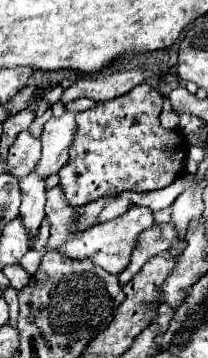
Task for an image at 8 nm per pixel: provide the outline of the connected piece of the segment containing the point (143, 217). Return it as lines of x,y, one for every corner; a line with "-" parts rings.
129,206
129,210
109,222
101,222
101,224
95,224
79,234
75,234
75,238
71,238
71,242
65,242
63,246
57,248
59,254
63,256
69,256
69,258
75,258
75,260
91,260
95,266
107,270
109,274
119,274
121,270
127,268
129,264
129,258
131,258
131,252
135,248
135,240
137,236
151,228
153,226
153,212
145,206

